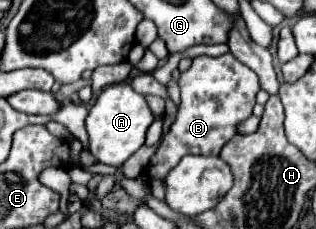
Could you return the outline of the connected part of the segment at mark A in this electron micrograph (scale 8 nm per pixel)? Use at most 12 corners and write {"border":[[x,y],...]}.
{"border":[[129,83],[105,87],[85,121],[93,157],[123,165],[155,117]]}

